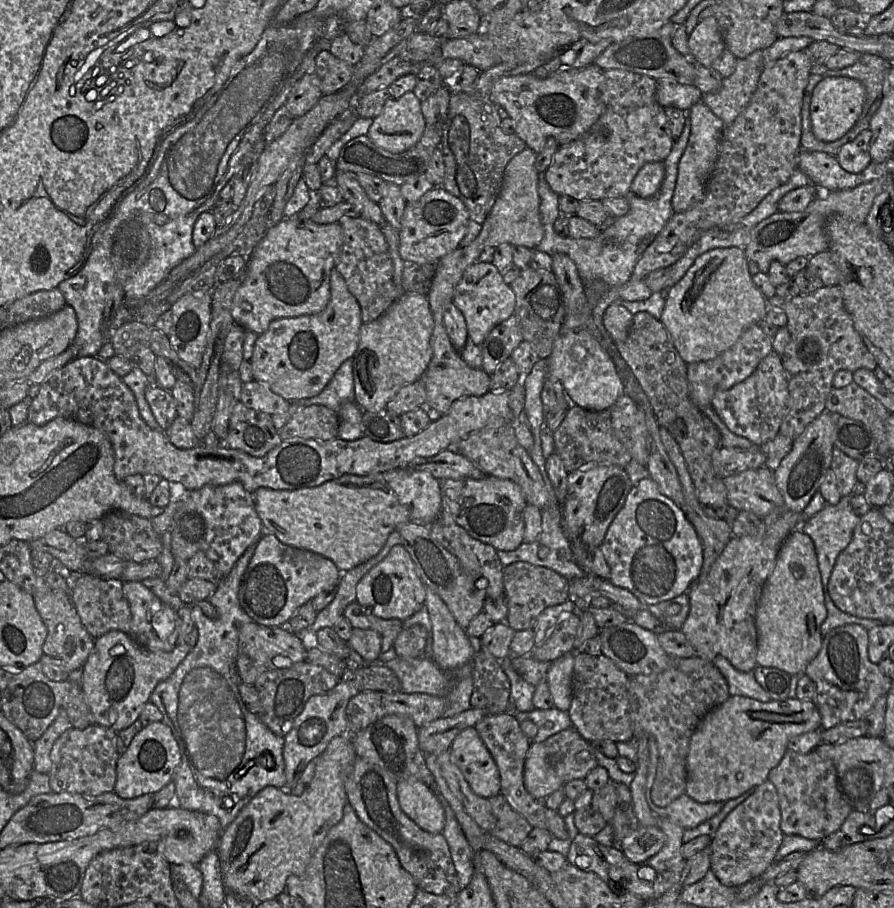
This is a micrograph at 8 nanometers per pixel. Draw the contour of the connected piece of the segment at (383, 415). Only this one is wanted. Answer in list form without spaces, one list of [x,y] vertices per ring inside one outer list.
[[[387,410],[372,413],[363,411],[363,436],[377,442],[392,442],[405,437],[400,416]]]

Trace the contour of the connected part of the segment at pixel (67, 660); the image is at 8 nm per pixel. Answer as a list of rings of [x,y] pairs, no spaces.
[[[51,591],[45,594],[34,594],[33,598],[35,607],[48,630],[42,647],[43,653],[63,660],[69,672],[83,667],[95,642],[82,625],[71,596],[63,591]]]

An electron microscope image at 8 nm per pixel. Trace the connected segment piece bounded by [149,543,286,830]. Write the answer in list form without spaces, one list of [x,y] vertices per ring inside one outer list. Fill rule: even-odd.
[[[256,544],[250,545],[245,550],[229,574],[216,583],[214,594],[208,597],[208,602],[218,612],[217,618],[207,617],[198,606],[192,607],[191,617],[198,629],[197,643],[174,672],[156,685],[149,700],[161,712],[162,722],[169,726],[180,749],[181,762],[172,778],[175,785],[175,800],[172,806],[214,815],[219,819],[223,830],[261,790],[268,786],[286,788],[284,737],[275,735],[257,715],[249,712],[238,691],[240,683],[236,670],[238,629],[243,624],[253,622],[240,606],[238,590],[242,576],[255,552]],[[265,755],[272,756],[274,760],[274,766],[271,769],[265,768],[263,764]],[[225,797],[230,797],[233,801],[232,807],[227,808],[223,805]]]

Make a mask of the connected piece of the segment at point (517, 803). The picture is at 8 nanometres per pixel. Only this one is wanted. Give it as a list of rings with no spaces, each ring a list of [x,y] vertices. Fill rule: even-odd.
[[[508,711],[497,715],[487,714],[475,725],[475,729],[498,767],[503,796],[534,828],[547,829],[545,814],[547,807],[542,800],[534,798],[525,787],[524,766],[531,741],[522,731],[520,724],[514,717],[513,711]]]

